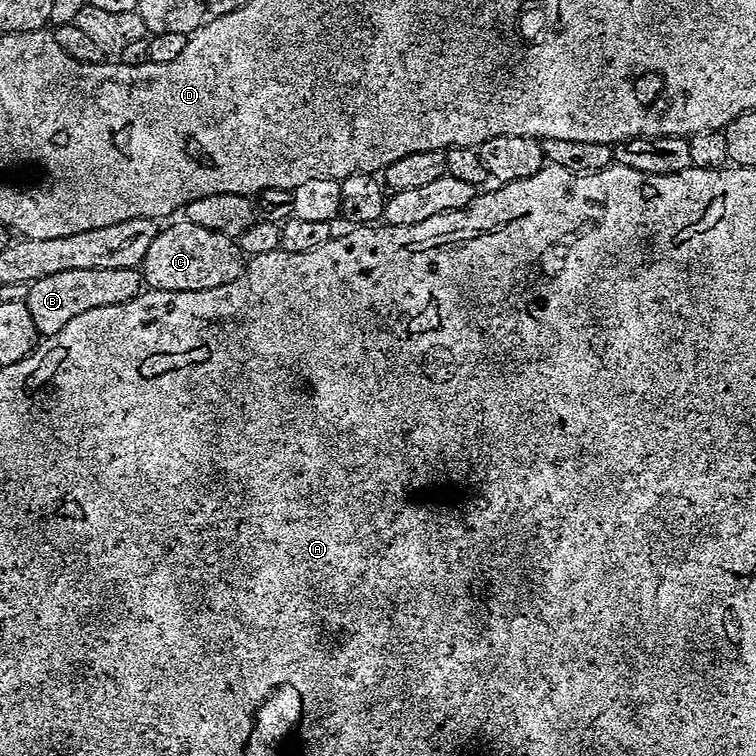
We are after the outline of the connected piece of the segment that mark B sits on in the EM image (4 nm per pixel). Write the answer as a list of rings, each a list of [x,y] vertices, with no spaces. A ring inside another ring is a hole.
[[[99,268],[98,270],[62,270],[62,274],[50,274],[46,278],[38,278],[28,285],[28,297],[24,305],[30,310],[30,318],[34,318],[34,326],[41,337],[53,336],[70,322],[70,318],[78,318],[78,314],[86,314],[86,310],[94,310],[98,306],[114,306],[122,302],[130,302],[142,290],[142,272],[140,268]]]

